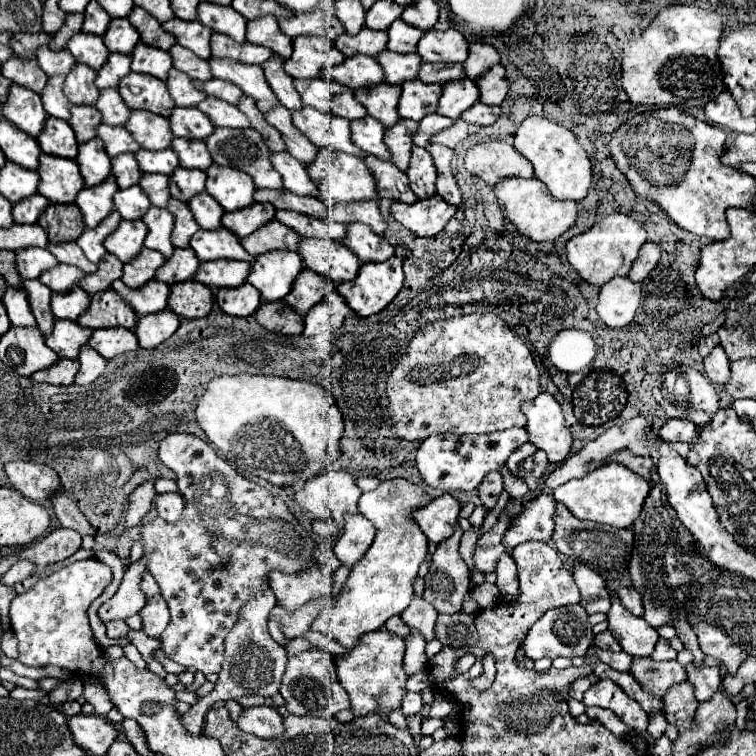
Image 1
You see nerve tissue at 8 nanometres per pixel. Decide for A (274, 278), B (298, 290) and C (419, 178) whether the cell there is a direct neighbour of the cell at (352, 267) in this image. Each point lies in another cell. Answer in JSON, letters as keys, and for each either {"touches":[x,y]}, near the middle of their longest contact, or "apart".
{"A":{"touches":[301,259]},"B":{"touches":[320,274]},"C":"apart"}

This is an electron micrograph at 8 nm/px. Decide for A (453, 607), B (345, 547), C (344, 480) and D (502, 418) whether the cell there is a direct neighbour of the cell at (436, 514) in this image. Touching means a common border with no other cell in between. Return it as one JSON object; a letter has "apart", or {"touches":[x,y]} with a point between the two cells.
{"A":{"touches":[450,536]},"B":"apart","C":"apart","D":"apart"}

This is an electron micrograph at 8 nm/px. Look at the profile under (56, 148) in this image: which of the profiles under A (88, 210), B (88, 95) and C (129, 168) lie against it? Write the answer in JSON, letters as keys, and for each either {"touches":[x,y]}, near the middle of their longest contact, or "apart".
{"A":"apart","B":"apart","C":"apart"}

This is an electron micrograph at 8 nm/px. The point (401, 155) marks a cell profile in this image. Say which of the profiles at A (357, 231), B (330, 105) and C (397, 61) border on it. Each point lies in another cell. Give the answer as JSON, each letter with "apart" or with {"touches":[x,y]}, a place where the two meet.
{"A":"apart","B":"apart","C":"apart"}

